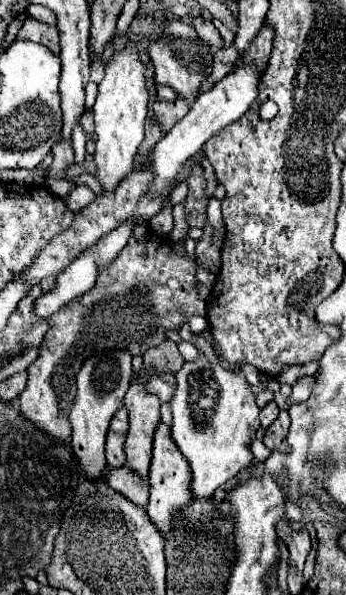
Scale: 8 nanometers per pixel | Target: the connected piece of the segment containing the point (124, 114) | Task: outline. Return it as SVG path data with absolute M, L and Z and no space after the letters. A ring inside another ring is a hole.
M124 48L122 52L114 52L114 56L106 62L106 76L98 84L98 96L92 106L94 112L94 124L96 124L96 152L94 152L94 164L96 164L96 178L102 186L102 194L114 192L122 180L126 180L134 172L134 158L138 152L140 142L144 140L144 122L148 114L148 92L144 86L144 66L138 60L136 48Z

